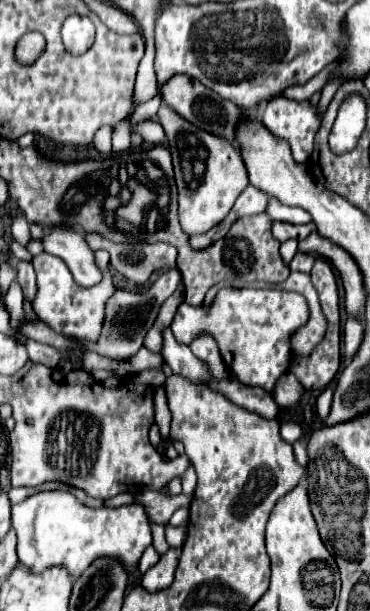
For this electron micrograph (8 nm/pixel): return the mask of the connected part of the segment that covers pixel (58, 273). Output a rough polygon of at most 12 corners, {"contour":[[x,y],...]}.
{"contour":[[109,253],[104,281],[72,283],[54,255],[32,259],[36,315],[60,335],[96,339],[115,289]]}

